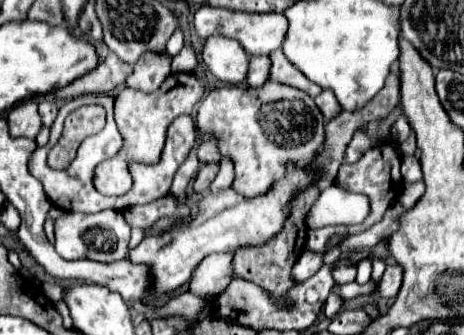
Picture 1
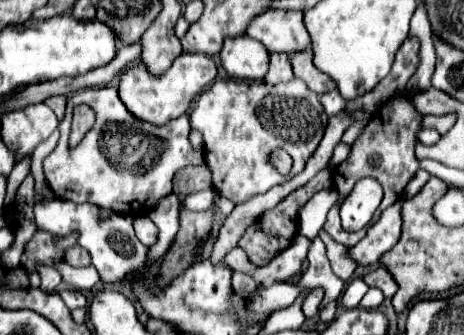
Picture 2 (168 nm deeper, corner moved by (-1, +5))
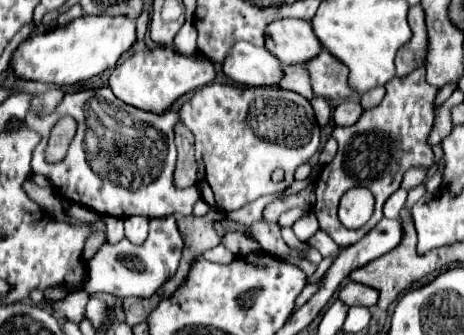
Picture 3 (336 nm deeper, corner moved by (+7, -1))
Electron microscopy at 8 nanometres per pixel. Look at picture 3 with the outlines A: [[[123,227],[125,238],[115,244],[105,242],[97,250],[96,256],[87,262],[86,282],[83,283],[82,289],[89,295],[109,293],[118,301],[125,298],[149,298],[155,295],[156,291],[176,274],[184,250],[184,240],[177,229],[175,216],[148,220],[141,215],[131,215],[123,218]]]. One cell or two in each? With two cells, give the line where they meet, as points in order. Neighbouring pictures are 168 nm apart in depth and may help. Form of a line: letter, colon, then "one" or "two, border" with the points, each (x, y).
A: two, border (149, 220), (147, 237), (140, 244), (135, 244), (125, 238)

